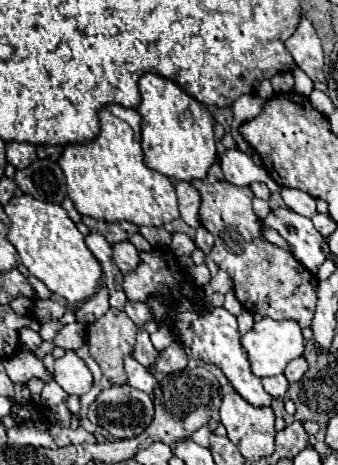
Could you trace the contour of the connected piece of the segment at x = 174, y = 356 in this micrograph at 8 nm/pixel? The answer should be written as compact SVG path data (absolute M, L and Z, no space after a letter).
M173 343L171 347L163 349L161 357L155 365L155 369L159 373L175 373L185 367L187 367L187 355L183 353L183 345L179 345L179 343Z

